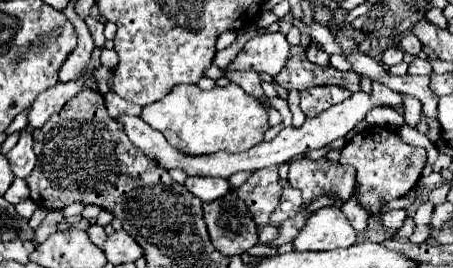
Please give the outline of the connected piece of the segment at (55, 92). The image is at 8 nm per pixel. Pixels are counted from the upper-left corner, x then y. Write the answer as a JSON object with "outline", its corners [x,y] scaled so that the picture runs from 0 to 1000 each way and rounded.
{"outline":[[[166,295],[166,302],[152,302],[152,310],[126,310],[117,325],[108,325],[64,399],[60,466],[73,474],[73,481],[86,481],[117,422],[126,422],[157,362],[166,362],[183,332],[214,332],[214,317],[210,317],[210,302]]]}

